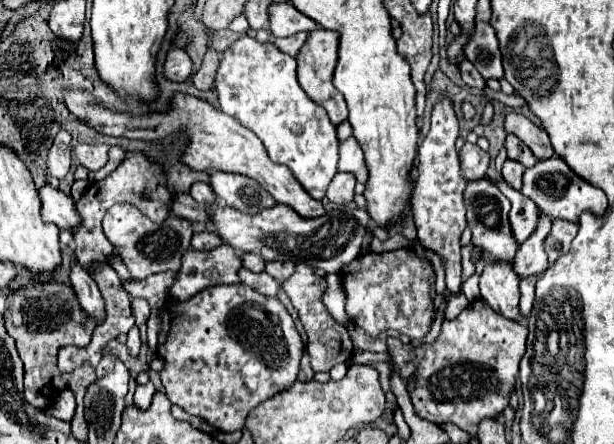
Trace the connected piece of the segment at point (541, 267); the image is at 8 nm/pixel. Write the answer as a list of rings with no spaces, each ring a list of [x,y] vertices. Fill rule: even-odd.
[[[541,212],[533,234],[523,244],[519,244],[517,254],[513,258],[513,268],[519,274],[519,278],[523,278],[527,274],[541,274],[547,270],[549,262],[547,262],[547,254],[543,250],[543,242],[547,238],[547,234],[551,232],[551,222],[553,220]]]

